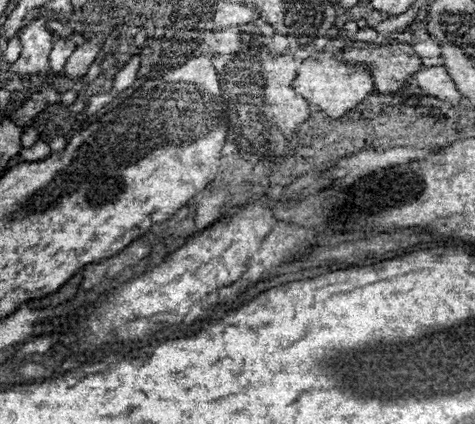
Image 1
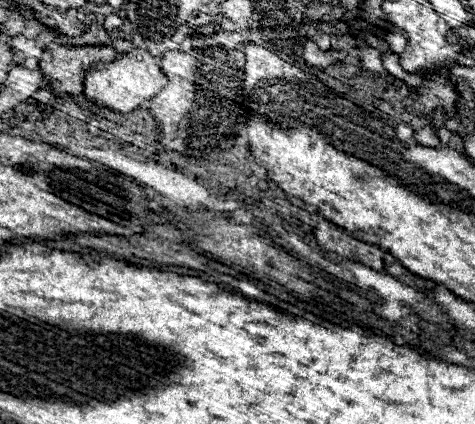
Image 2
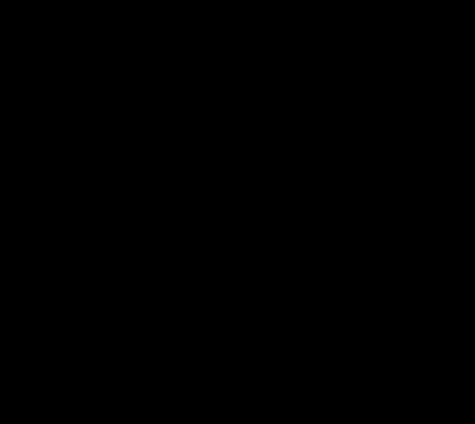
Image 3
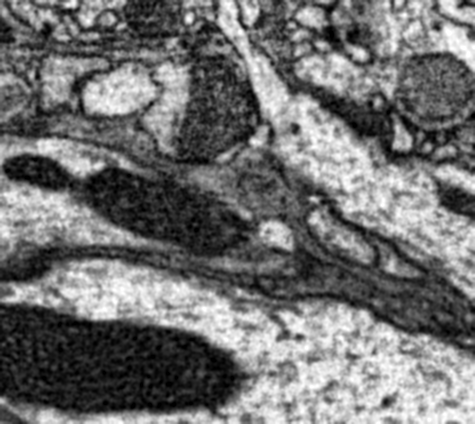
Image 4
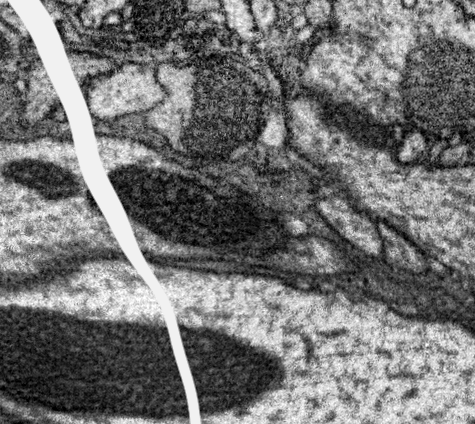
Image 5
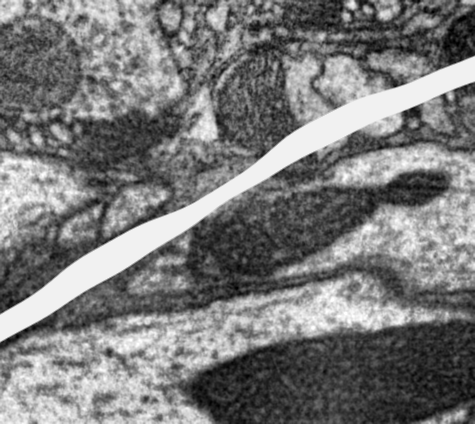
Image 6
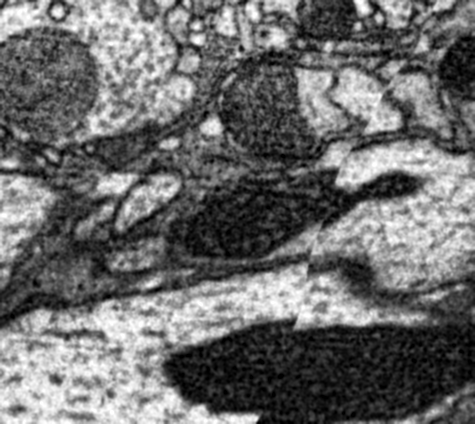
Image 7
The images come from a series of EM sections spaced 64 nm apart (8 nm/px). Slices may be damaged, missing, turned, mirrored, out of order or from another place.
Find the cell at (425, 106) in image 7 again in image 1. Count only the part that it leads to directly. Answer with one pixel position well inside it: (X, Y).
(389, 65)

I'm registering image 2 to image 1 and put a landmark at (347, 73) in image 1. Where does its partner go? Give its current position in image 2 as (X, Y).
(114, 67)

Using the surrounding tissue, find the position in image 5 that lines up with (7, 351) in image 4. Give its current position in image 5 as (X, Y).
(2, 353)

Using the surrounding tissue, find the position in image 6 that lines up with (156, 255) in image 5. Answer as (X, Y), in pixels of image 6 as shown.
(330, 271)

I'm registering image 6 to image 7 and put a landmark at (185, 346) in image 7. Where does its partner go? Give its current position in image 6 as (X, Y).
(188, 365)

